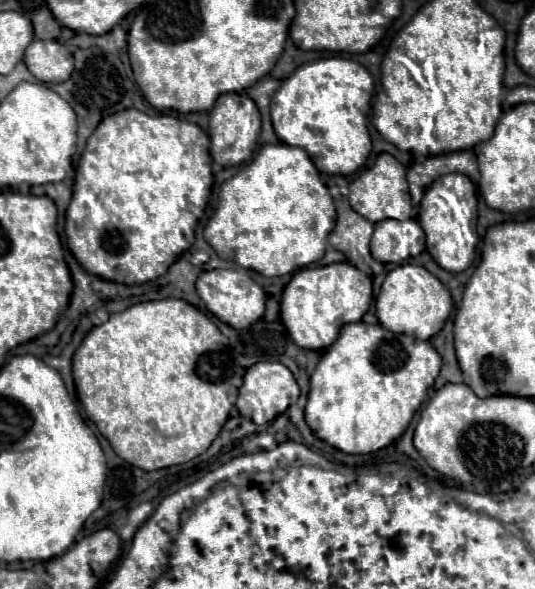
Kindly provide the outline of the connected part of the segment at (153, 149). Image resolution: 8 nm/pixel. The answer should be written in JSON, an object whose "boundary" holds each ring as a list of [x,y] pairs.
{"boundary":[[[123,109],[119,113],[113,113],[109,117],[105,117],[97,129],[93,131],[93,135],[87,139],[87,147],[83,151],[75,169],[75,187],[73,187],[69,209],[66,211],[65,217],[65,237],[67,237],[67,245],[75,259],[79,261],[79,265],[87,271],[93,273],[97,277],[115,281],[115,283],[123,283],[123,285],[137,285],[137,283],[145,283],[145,281],[153,281],[157,277],[161,277],[169,265],[183,253],[187,251],[193,241],[195,241],[195,225],[199,221],[199,217],[203,215],[209,195],[211,195],[211,185],[213,185],[213,175],[211,175],[211,155],[209,155],[209,137],[207,133],[189,121],[183,119],[175,119],[169,115],[147,115],[143,111],[137,109]]]}

